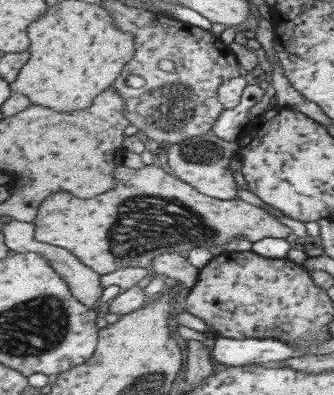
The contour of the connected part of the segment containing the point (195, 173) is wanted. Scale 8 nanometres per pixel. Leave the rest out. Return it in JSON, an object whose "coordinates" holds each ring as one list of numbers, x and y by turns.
{"coordinates":[[212,132,202,137,193,137,183,143,174,143,166,151,166,158,171,172,179,179,194,186,199,192,221,200,237,199,237,182,229,169,231,158,239,150,238,141,231,142,214,136]]}

